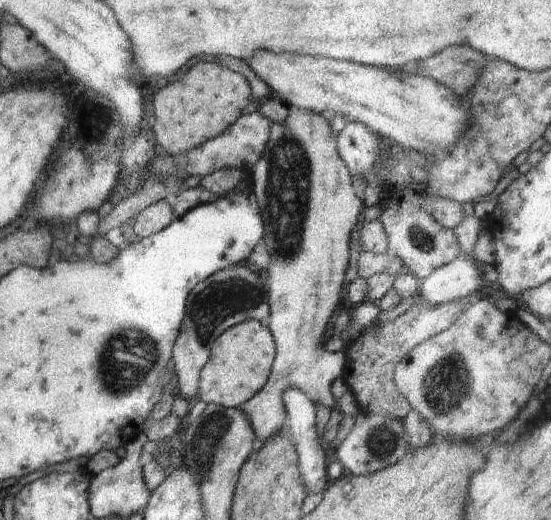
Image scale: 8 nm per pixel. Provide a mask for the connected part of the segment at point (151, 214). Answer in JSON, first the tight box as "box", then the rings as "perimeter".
{"box":[132,199,174,237],"perimeter":[[[165,199],[158,200],[144,208],[132,220],[135,236],[148,237],[163,230],[174,219],[174,208]]]}

